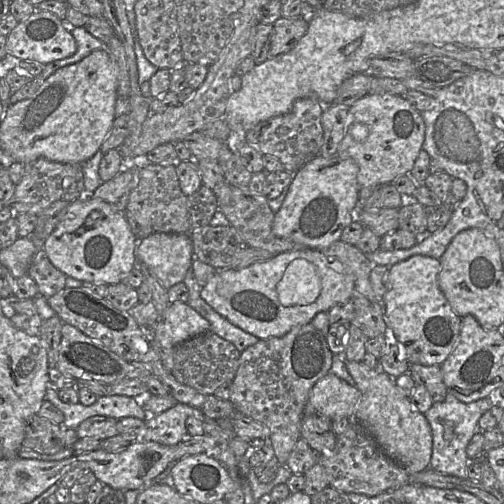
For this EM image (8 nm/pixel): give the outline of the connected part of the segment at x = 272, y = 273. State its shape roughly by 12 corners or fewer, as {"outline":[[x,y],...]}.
{"outline":[[307,248],[217,270],[201,297],[258,339],[352,300],[354,276]]}

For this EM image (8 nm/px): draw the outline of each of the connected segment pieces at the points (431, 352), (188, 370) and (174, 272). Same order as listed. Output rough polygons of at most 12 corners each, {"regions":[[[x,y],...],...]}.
{"regions":[[[440,259],[388,268],[387,326],[410,364],[441,366],[462,318]],[[208,332],[174,348],[175,378],[213,394],[241,352]],[[152,233],[137,259],[164,288],[193,261],[188,233]]]}

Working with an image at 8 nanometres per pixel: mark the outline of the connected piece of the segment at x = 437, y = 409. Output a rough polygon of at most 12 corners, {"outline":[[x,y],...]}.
{"outline":[[449,392],[424,413],[430,468],[467,479],[466,448],[489,397],[464,403]]}

